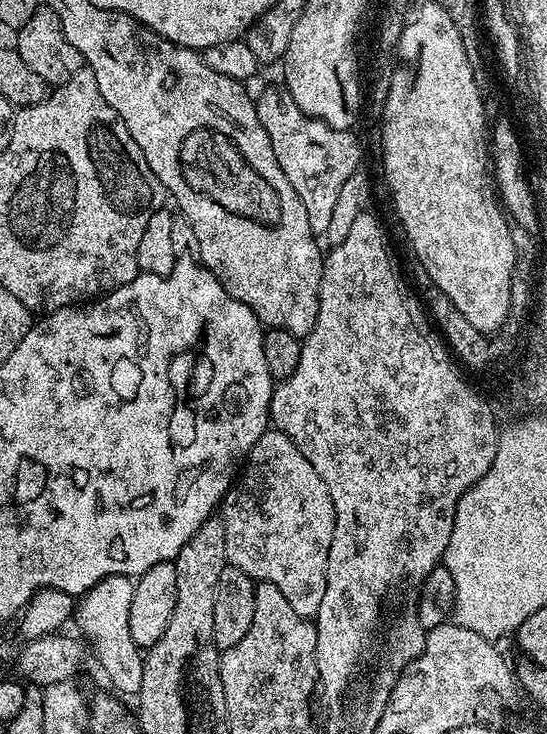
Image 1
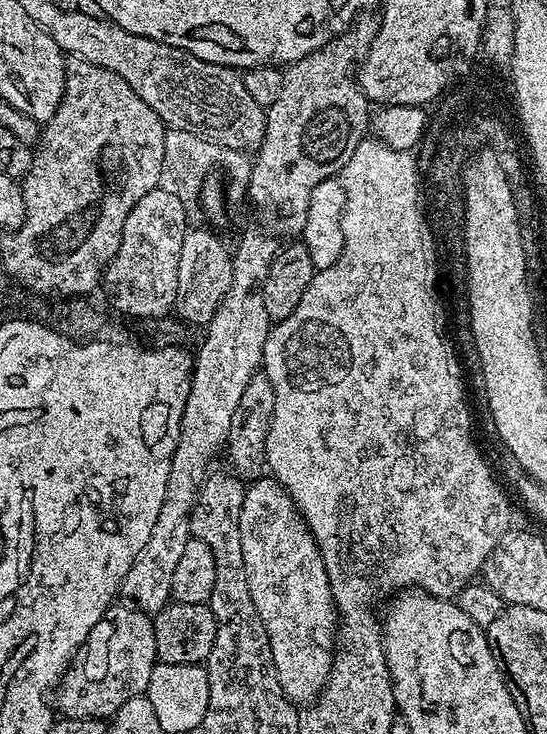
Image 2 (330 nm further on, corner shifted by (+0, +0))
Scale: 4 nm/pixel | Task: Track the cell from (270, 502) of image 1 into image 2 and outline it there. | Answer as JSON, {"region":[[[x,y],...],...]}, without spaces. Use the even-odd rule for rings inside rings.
{"region":[[[257,478],[244,489],[242,514],[238,518],[238,530],[242,538],[242,562],[246,562],[246,582],[250,582],[250,598],[254,598],[254,610],[258,610],[262,626],[266,626],[266,638],[270,642],[270,654],[274,658],[278,686],[282,686],[282,694],[286,694],[286,698],[293,704],[308,706],[328,685],[338,631],[336,604],[330,594],[330,582],[326,566],[322,562],[320,547],[308,531],[308,524],[301,516],[300,509],[276,479],[264,479]]]}

